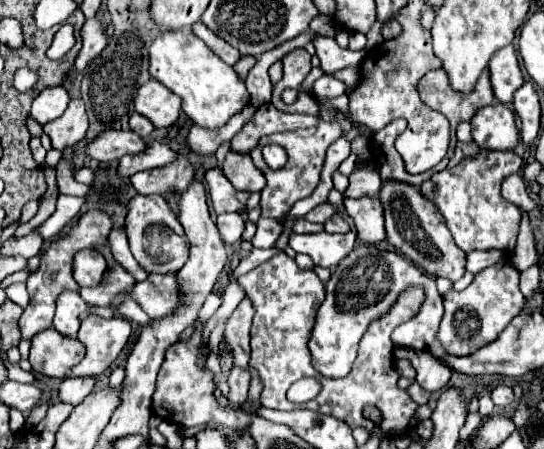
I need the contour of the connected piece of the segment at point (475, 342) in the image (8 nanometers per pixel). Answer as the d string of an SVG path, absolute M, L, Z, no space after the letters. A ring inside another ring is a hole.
M502 258L498 264L478 272L472 284L460 292L452 290L444 294L444 316L436 334L436 340L452 356L470 356L482 346L494 342L498 334L520 314L524 296L518 288L520 272L512 266L510 258Z

